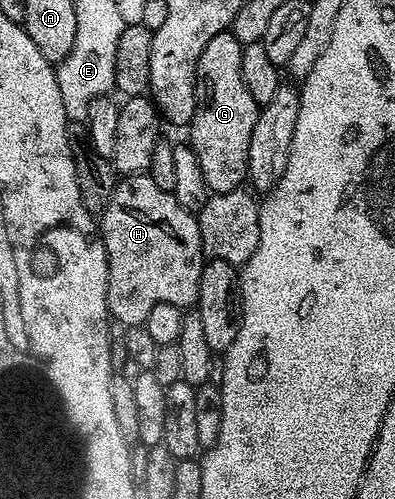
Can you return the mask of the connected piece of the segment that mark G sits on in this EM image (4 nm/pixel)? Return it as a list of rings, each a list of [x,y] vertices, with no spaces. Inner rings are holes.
[[[233,31],[216,34],[216,38],[212,38],[208,46],[204,46],[204,54],[200,54],[200,62],[196,66],[196,110],[194,119],[188,125],[188,143],[194,149],[196,162],[200,162],[204,182],[211,193],[236,190],[243,187],[248,180],[248,142],[252,142],[252,126],[256,126],[260,106],[254,101],[252,94],[248,94],[248,86],[244,86],[244,74],[240,74],[242,46],[243,44],[234,37]]]

